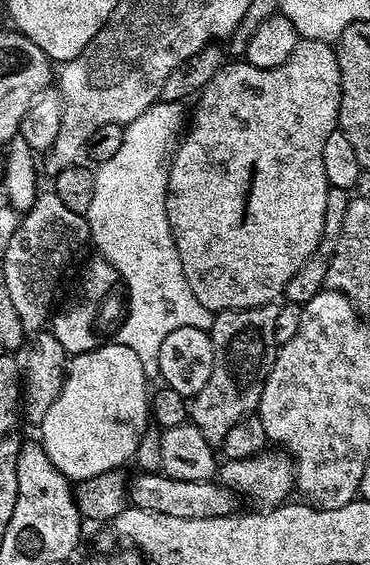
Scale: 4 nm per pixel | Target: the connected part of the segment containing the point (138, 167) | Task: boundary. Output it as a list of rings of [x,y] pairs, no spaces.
[[[159,101],[144,109],[144,113],[136,117],[136,121],[123,126],[124,141],[120,144],[120,150],[108,161],[97,164],[94,171],[96,194],[93,195],[92,205],[88,205],[85,214],[86,222],[90,224],[90,239],[99,249],[97,252],[118,270],[119,280],[124,285],[126,282],[126,291],[130,294],[130,312],[118,327],[117,342],[132,349],[132,353],[140,357],[140,365],[144,365],[144,373],[150,381],[159,378],[158,358],[164,337],[168,337],[172,329],[185,327],[209,331],[210,326],[214,324],[215,316],[215,312],[204,309],[204,305],[196,301],[192,289],[188,289],[188,281],[180,265],[180,257],[176,253],[166,212],[166,186],[170,172],[168,160],[171,158],[176,136],[179,134],[178,129],[181,125],[183,128],[184,125],[182,109],[184,109],[182,103]]]

